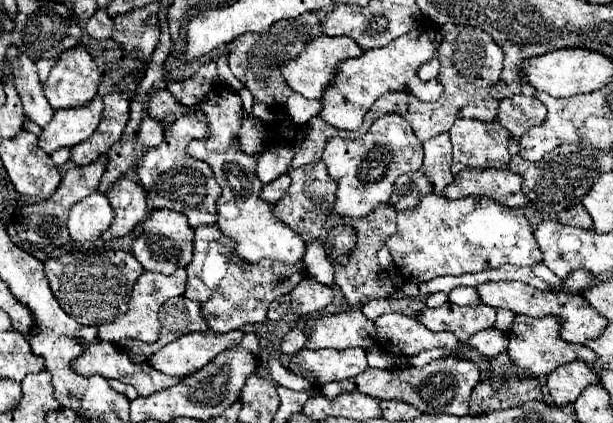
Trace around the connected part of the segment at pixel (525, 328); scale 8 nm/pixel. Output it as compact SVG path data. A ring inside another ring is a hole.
M518 314L514 318L512 330L508 334L508 338L510 338L508 352L510 352L516 368L528 372L530 376L542 376L542 374L548 374L548 372L556 370L562 364L572 362L572 360L584 360L588 366L594 364L596 354L588 346L584 346L584 344L568 344L568 342L560 340L558 332L560 332L560 322L554 320L554 316L530 318L530 316Z

